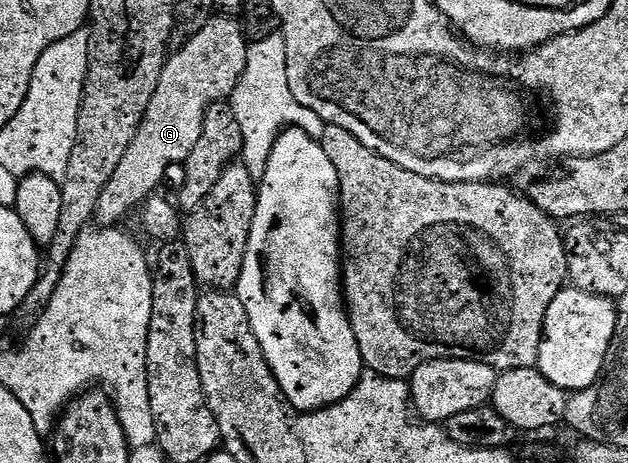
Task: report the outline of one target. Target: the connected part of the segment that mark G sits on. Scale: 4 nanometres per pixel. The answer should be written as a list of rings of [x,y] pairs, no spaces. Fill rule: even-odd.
[[[214,17],[211,18],[209,27],[201,29],[184,49],[173,52],[167,58],[164,73],[160,73],[160,85],[156,85],[156,93],[152,93],[148,113],[144,113],[144,121],[140,121],[140,129],[132,145],[128,145],[128,153],[124,153],[116,173],[112,173],[112,181],[108,181],[108,185],[104,185],[104,193],[100,193],[96,219],[103,228],[113,228],[121,219],[128,218],[133,213],[134,207],[135,211],[141,208],[143,203],[163,186],[168,165],[185,163],[192,149],[196,149],[196,141],[200,141],[208,109],[213,103],[221,103],[231,98],[237,83],[246,71],[248,55],[248,40],[241,22],[234,17]]]

